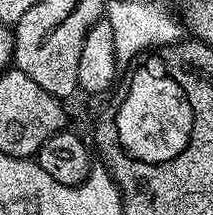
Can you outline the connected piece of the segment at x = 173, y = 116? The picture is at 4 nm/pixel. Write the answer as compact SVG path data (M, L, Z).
M141 69L134 73L122 104L116 106L116 127L120 143L138 162L164 163L179 156L192 135L192 105L179 82L165 73Z

